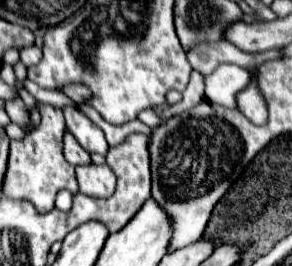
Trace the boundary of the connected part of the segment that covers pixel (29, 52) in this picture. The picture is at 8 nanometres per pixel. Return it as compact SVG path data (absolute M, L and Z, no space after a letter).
M32 45L32 47L24 47L24 49L20 51L20 61L22 61L26 67L36 65L40 59L42 59L42 51L40 51L36 45Z

